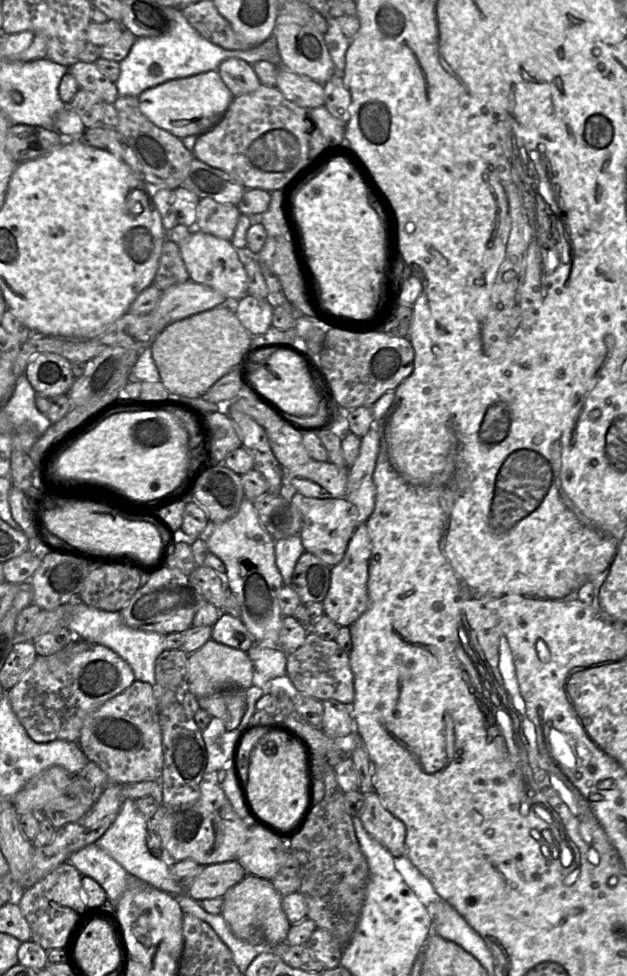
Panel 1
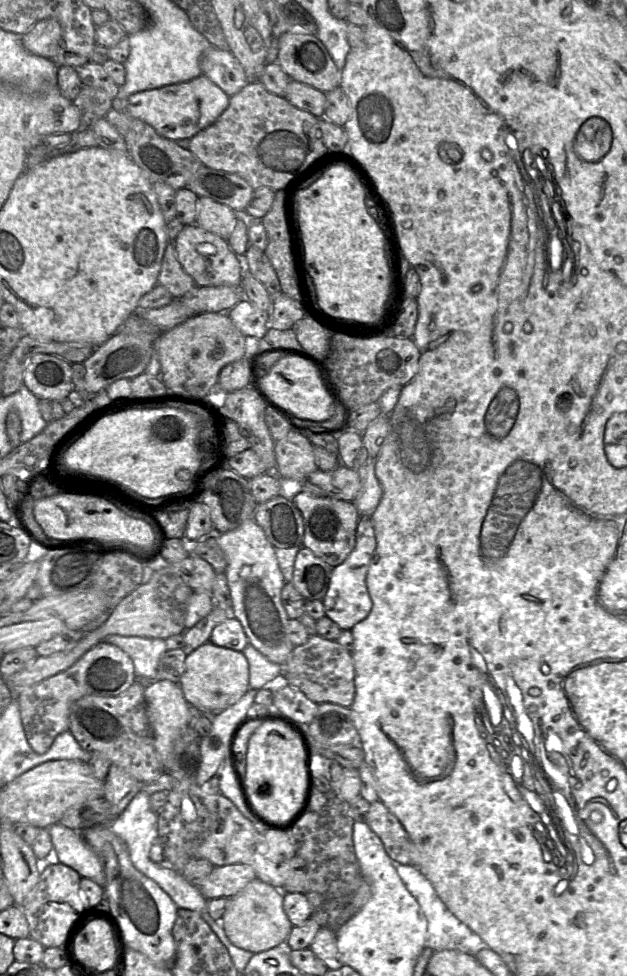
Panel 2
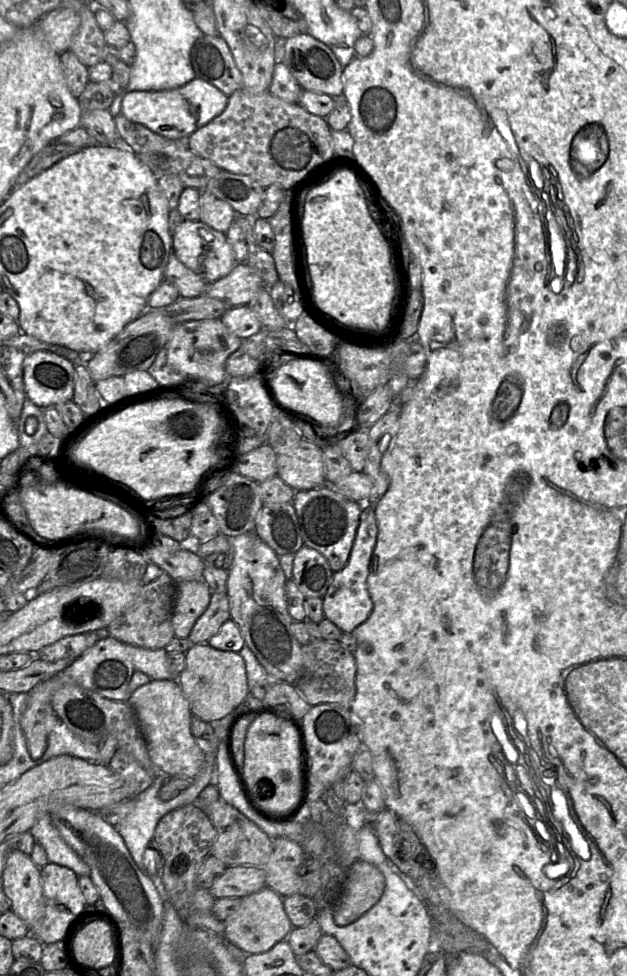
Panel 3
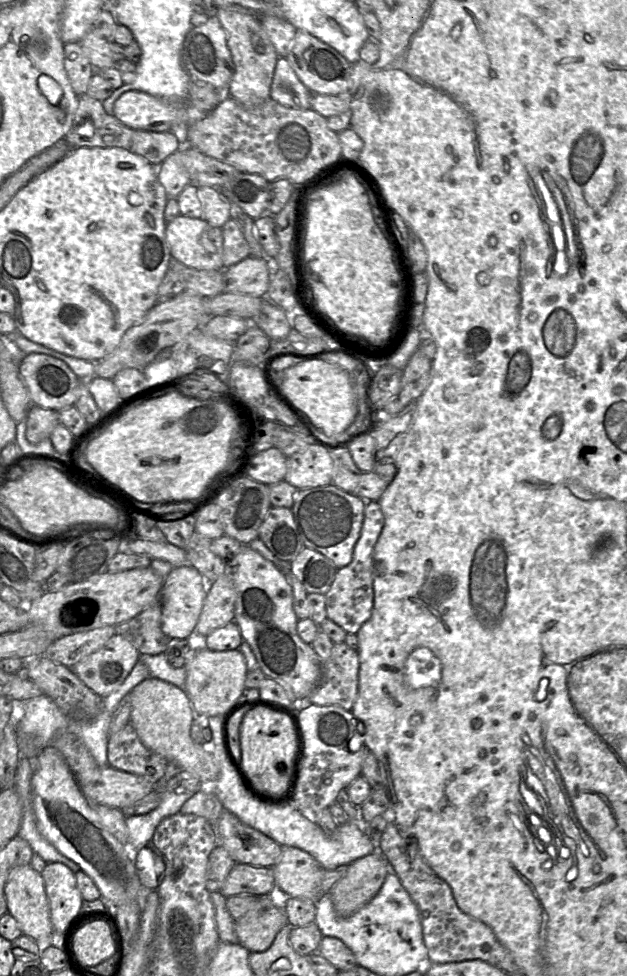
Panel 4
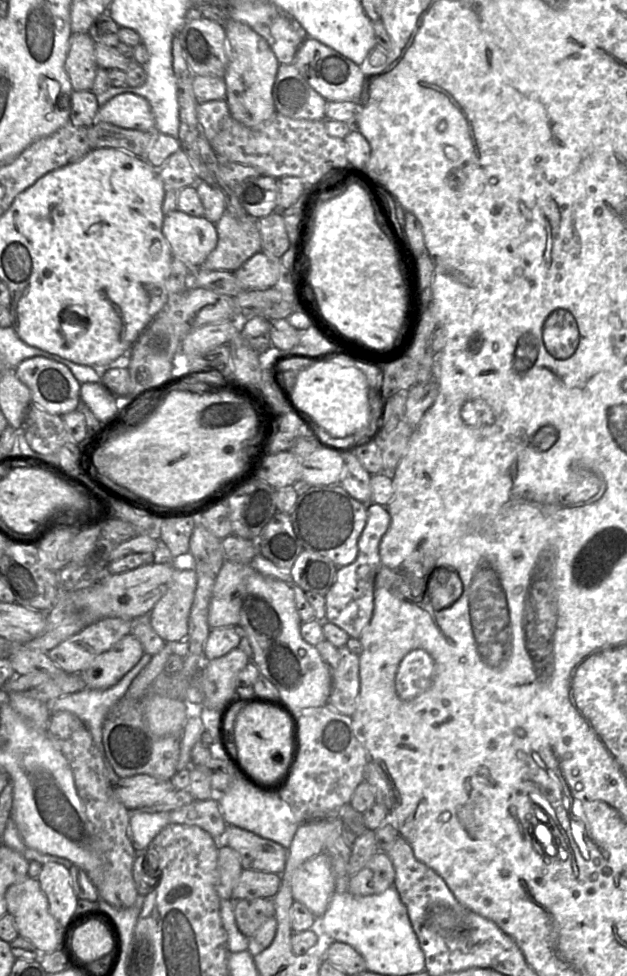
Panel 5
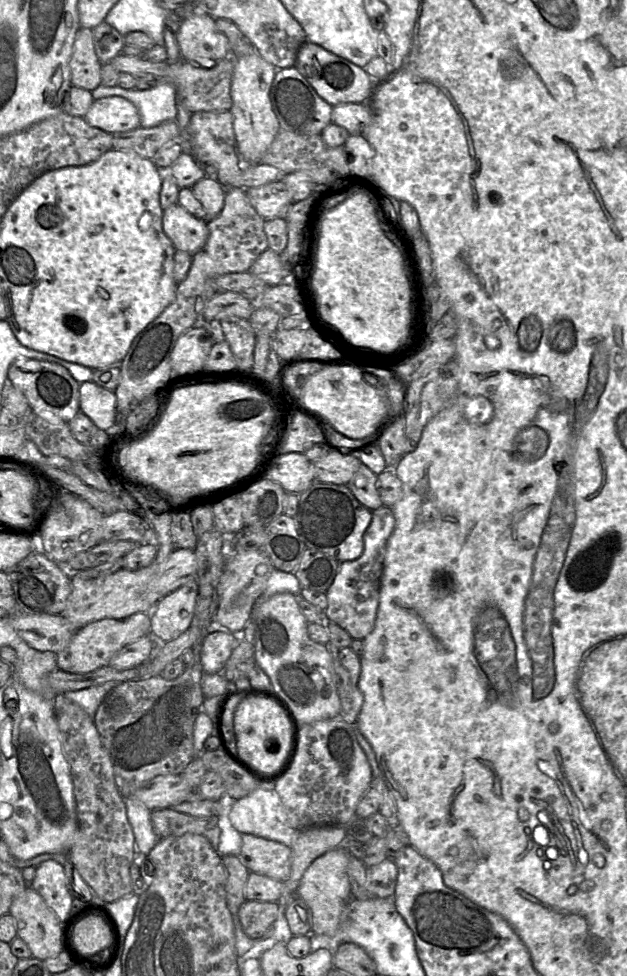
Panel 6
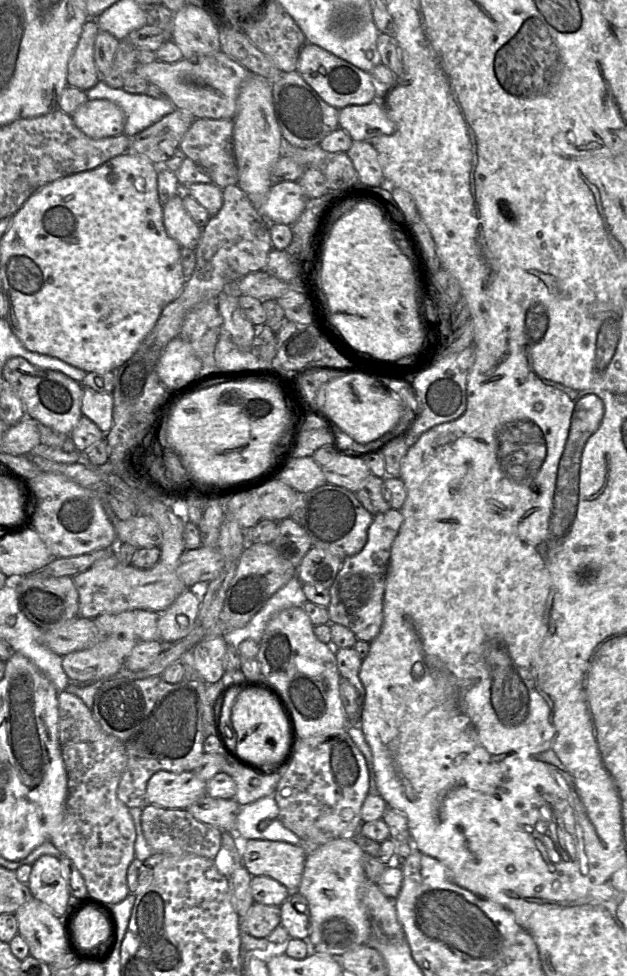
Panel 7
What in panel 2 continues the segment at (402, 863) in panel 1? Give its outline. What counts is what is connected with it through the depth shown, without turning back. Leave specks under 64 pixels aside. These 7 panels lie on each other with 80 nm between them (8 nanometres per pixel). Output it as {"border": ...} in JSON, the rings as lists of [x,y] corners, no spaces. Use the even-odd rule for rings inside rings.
{"border":[[[392,860],[400,878],[408,891],[417,900],[419,906],[428,920],[428,931],[425,940],[425,948],[431,948],[433,951],[442,951],[447,949],[459,950],[471,953],[475,956],[478,951],[489,948],[487,944],[468,926],[462,923],[440,899],[431,882],[415,867],[403,865]]]}

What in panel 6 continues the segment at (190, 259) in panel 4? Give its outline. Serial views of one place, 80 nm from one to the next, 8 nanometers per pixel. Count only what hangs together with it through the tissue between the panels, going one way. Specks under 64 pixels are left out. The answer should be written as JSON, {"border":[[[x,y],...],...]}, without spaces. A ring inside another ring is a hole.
{"border":[[[179,203],[163,210],[162,226],[176,250],[194,255],[206,244],[209,230],[206,219],[197,219]]]}

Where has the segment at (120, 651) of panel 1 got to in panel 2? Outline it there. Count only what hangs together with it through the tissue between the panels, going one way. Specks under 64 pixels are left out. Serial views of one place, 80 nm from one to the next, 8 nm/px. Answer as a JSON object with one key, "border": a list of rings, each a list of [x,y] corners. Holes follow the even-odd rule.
{"border":[[[112,634],[107,636],[104,642],[119,647],[129,655],[137,678],[147,681],[157,680],[158,663],[167,650],[165,640]]]}

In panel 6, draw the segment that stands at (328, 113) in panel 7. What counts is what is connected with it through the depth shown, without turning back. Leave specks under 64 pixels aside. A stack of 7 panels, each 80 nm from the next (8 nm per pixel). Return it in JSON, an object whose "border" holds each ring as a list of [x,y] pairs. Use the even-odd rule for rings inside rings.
{"border":[[[294,66],[276,70],[270,89],[270,99],[282,130],[303,135],[320,135],[331,122],[333,107],[316,93]]]}

